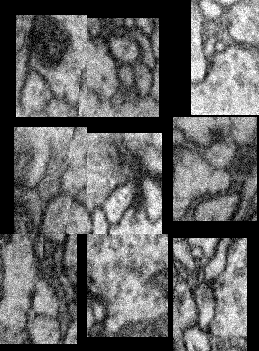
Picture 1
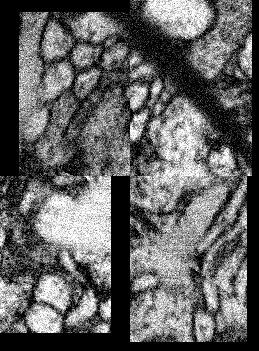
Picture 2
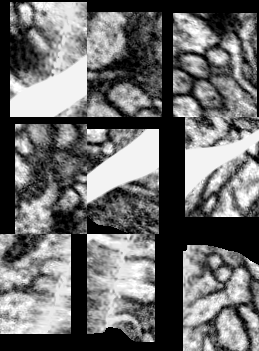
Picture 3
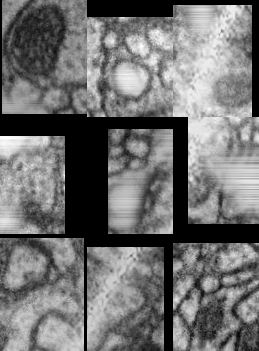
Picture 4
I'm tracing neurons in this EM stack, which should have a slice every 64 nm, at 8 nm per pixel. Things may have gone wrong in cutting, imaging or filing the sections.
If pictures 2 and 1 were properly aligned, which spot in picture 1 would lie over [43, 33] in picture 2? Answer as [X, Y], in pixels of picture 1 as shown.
[20, 89]

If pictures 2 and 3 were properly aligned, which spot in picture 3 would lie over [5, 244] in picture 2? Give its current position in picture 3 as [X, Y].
[139, 321]

